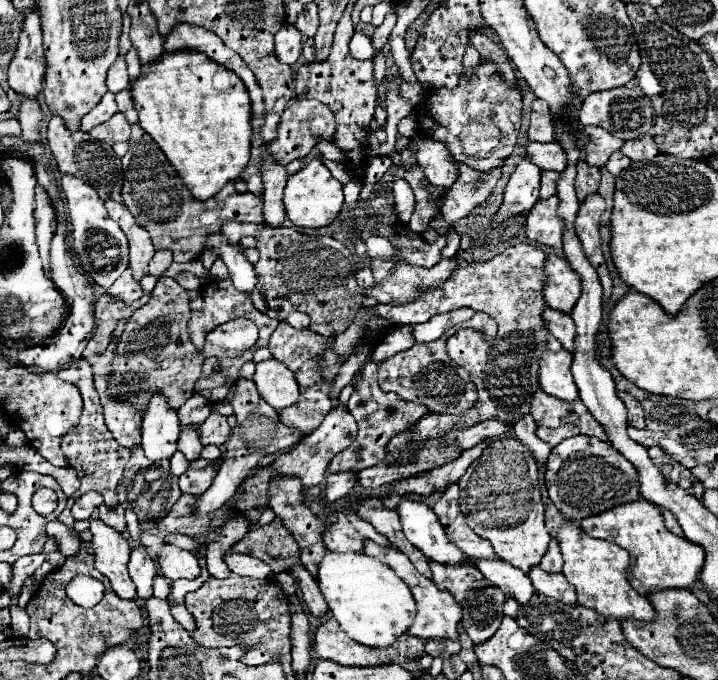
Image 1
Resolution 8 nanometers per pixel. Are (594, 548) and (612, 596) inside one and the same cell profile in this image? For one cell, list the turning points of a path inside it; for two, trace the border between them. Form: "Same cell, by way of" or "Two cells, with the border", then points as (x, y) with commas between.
Same cell, by way of (607, 587)

